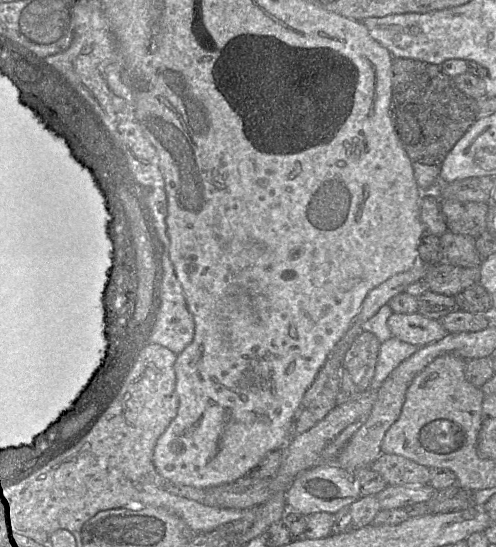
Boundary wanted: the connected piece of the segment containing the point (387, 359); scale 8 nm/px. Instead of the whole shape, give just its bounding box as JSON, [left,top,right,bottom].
[373,337,418,386]

